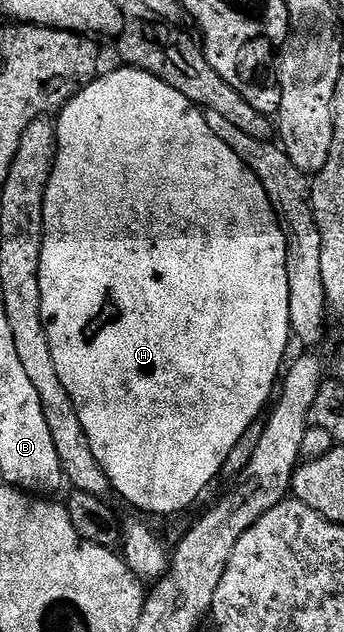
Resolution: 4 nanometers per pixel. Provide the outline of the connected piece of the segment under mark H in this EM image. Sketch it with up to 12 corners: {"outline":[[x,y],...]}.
{"outline":[[166,81],[59,112],[42,321],[113,492],[184,511],[290,325],[258,177]]}

